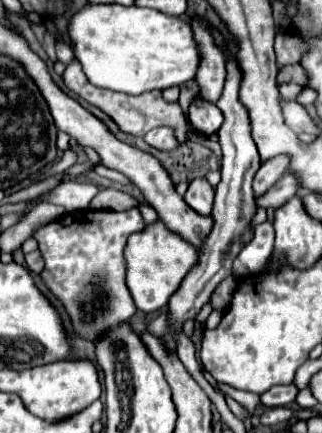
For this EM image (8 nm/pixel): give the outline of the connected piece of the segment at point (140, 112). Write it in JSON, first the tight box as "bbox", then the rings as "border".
{"bbox":[63,59,187,141],"border":[[[73,59],[65,73],[63,73],[63,81],[65,85],[77,93],[79,97],[83,97],[85,101],[89,101],[91,105],[97,105],[99,109],[103,109],[109,117],[113,117],[113,121],[121,127],[121,131],[125,133],[131,133],[135,137],[143,137],[147,131],[155,129],[155,127],[173,127],[175,133],[177,133],[177,139],[179,141],[185,141],[185,129],[187,129],[187,121],[185,121],[185,115],[179,107],[179,103],[167,103],[161,95],[161,91],[151,91],[151,93],[141,93],[141,95],[127,95],[127,93],[117,93],[117,91],[105,91],[101,87],[95,87],[87,81],[83,69],[81,69],[81,63],[77,59]]]}

